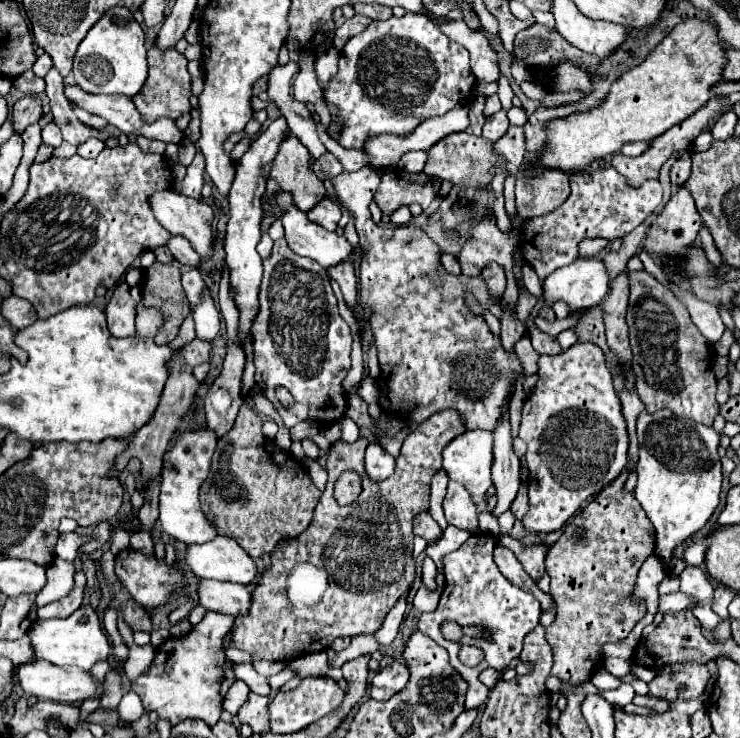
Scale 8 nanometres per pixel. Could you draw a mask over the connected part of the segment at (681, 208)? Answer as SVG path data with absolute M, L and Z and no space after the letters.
M679 186L663 212L651 224L643 246L651 254L651 258L661 264L665 260L663 254L679 256L681 248L693 244L697 240L697 232L701 228L701 216L695 208L695 200L685 186Z

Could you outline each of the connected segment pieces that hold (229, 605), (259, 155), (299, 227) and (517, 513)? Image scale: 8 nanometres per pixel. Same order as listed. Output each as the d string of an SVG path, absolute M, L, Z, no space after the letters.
M199 580L199 602L205 610L223 612L231 616L245 614L249 610L251 594L243 584L235 582L217 582L217 580Z
M279 116L275 122L271 122L265 132L259 134L257 140L251 142L251 148L243 154L243 158L237 162L237 174L233 180L233 186L229 190L229 224L227 224L227 236L225 236L225 252L227 252L227 264L231 270L231 288L237 292L235 294L235 304L239 308L239 338L249 334L251 328L251 320L257 314L259 302L257 302L257 294L259 294L259 284L261 284L261 274L263 274L263 266L261 266L261 256L257 254L255 246L261 240L261 196L265 192L265 174L261 172L261 166L271 162L273 156L279 150L279 142L283 138L283 132L287 130L287 122L283 116Z
M277 192L275 194L275 202L277 206L283 210L283 216L281 216L281 222L285 226L285 240L289 244L289 248L295 252L295 254L301 254L301 256L307 256L315 262L319 262L323 268L329 268L333 264L339 264L343 260L347 260L351 256L351 244L347 242L345 236L339 236L339 234L331 234L327 232L325 228L313 224L305 212L301 212L297 208L297 204L293 204L293 194L291 192Z
M525 482L521 484L519 494L517 494L517 498L511 502L509 510L513 512L513 516L515 516L517 520L523 520L523 516L527 514L527 510L529 510L529 496L527 496L527 486L525 486Z

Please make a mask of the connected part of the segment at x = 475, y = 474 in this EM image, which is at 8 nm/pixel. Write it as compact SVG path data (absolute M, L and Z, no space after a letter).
M467 430L453 438L443 448L443 470L449 480L455 480L467 488L473 498L481 498L491 486L491 464L493 464L493 434L489 430Z

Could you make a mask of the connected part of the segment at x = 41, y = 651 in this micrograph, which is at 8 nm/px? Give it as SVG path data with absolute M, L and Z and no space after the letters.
M81 606L69 618L63 620L37 620L31 630L31 644L35 650L35 658L49 660L57 666L79 666L81 670L89 672L97 662L109 660L111 656L111 642L103 630L103 624L97 616L93 606Z

